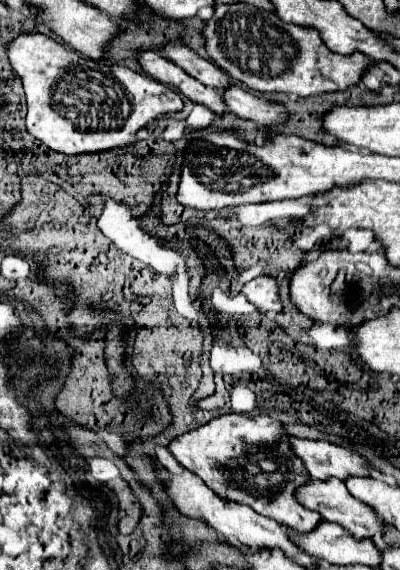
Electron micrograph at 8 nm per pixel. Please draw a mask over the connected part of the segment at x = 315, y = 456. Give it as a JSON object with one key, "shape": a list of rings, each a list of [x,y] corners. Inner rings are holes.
{"shape":[[[289,437],[289,447],[293,447],[293,453],[305,463],[305,469],[313,479],[347,479],[347,475],[369,475],[369,465],[363,457],[333,443]]]}

